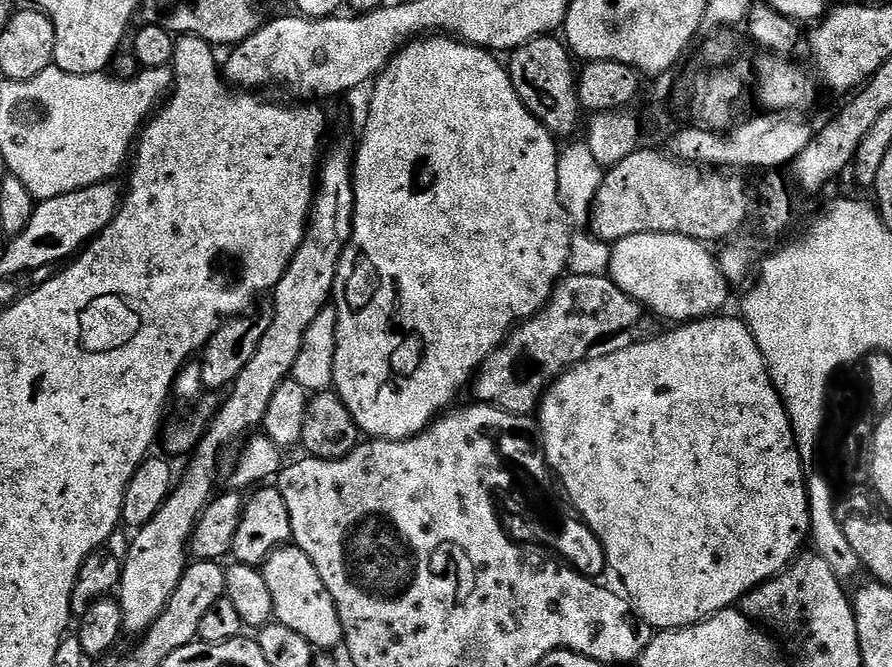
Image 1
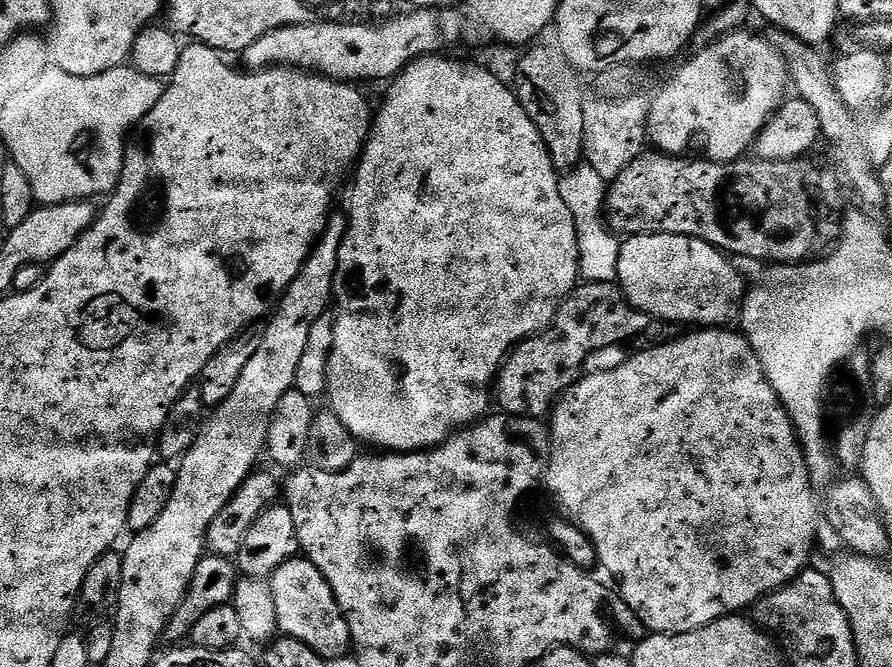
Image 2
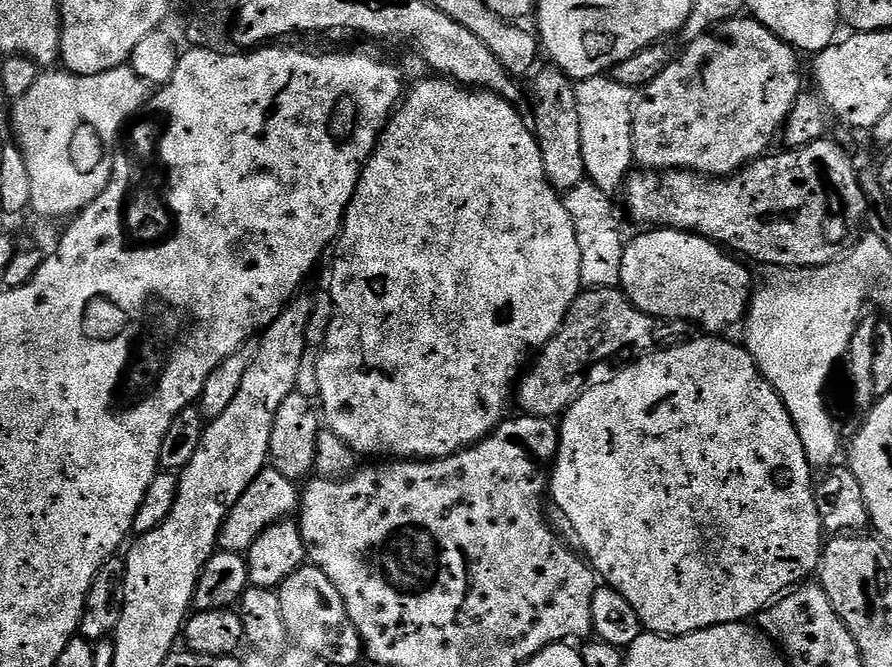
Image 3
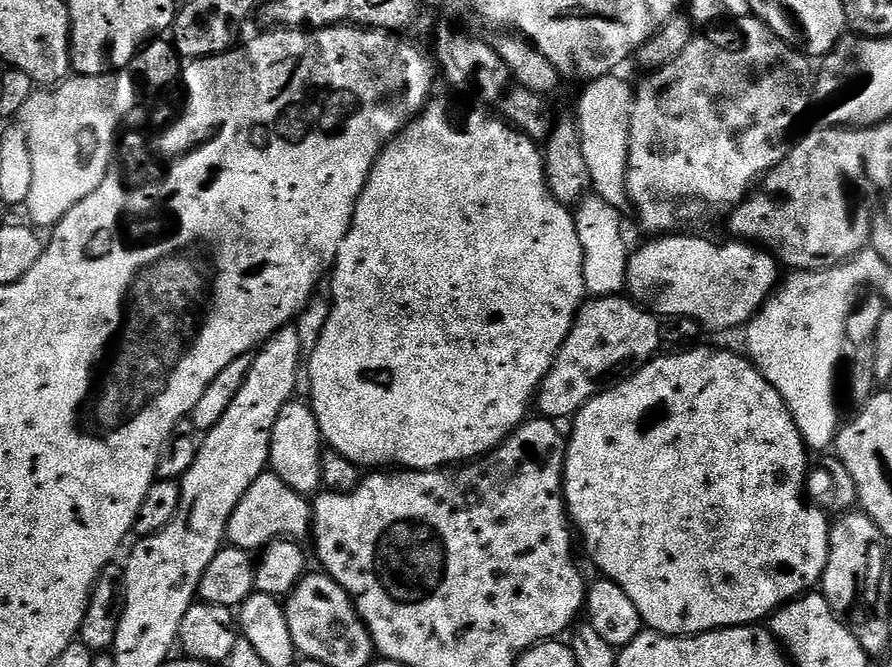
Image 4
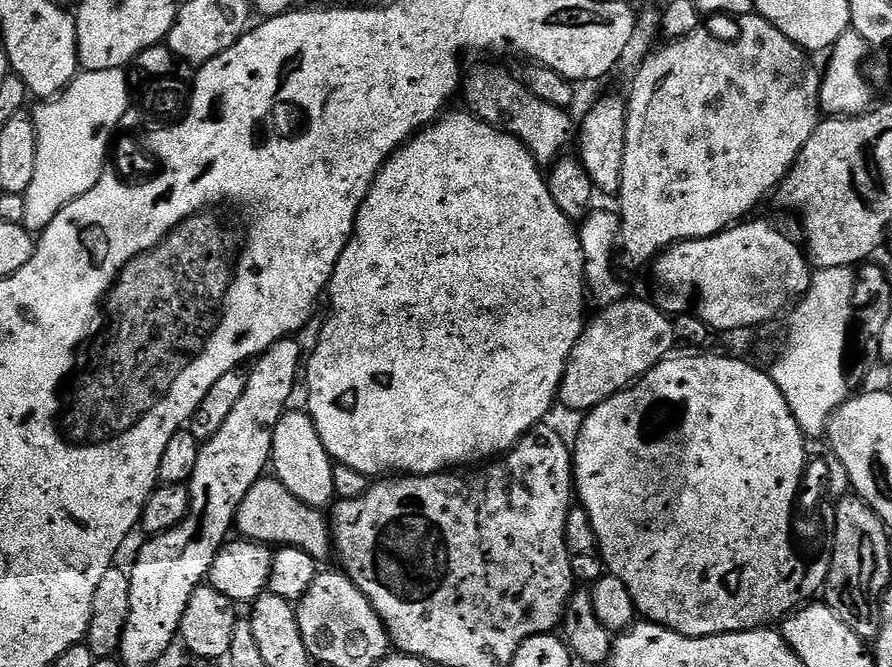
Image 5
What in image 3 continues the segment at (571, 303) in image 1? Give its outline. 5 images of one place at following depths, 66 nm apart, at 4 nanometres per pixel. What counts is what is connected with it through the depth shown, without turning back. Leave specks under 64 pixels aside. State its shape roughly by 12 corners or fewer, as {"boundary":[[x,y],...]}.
{"boundary":[[620,288],[581,291],[514,385],[515,407],[563,417],[584,375],[653,347]]}

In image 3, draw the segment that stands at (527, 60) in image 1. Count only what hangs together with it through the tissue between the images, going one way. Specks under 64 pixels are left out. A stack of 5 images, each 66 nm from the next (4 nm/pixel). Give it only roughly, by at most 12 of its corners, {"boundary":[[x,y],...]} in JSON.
{"boundary":[[556,66],[531,77],[534,131],[552,187],[587,177],[576,84]]}

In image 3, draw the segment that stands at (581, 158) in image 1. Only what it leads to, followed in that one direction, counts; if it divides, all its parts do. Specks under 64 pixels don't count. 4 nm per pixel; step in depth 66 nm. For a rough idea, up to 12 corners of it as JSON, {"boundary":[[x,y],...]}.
{"boundary":[[585,178],[563,197],[581,285],[620,288],[625,237],[613,197]]}

